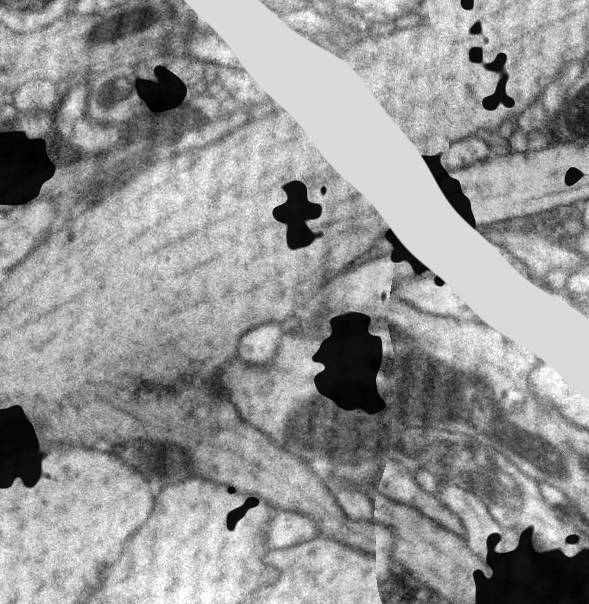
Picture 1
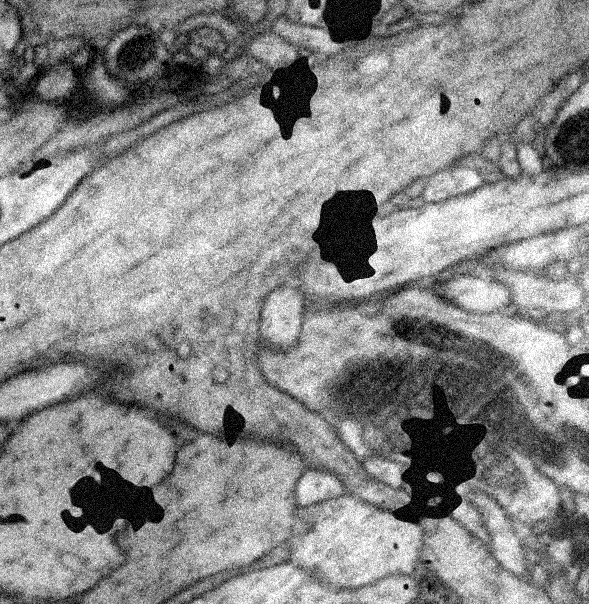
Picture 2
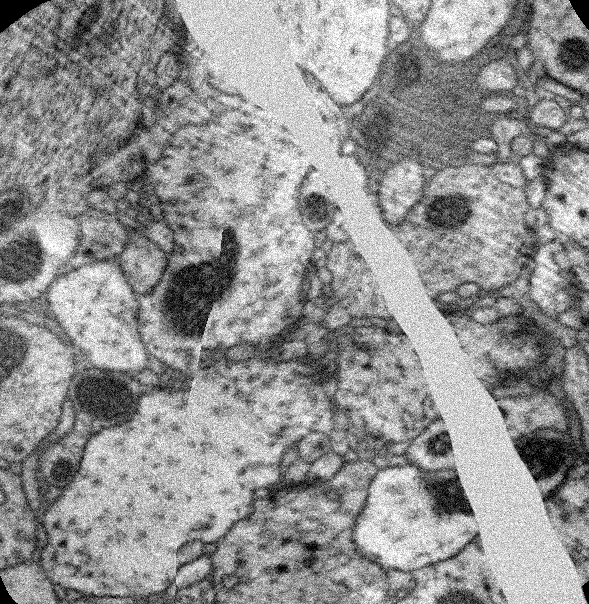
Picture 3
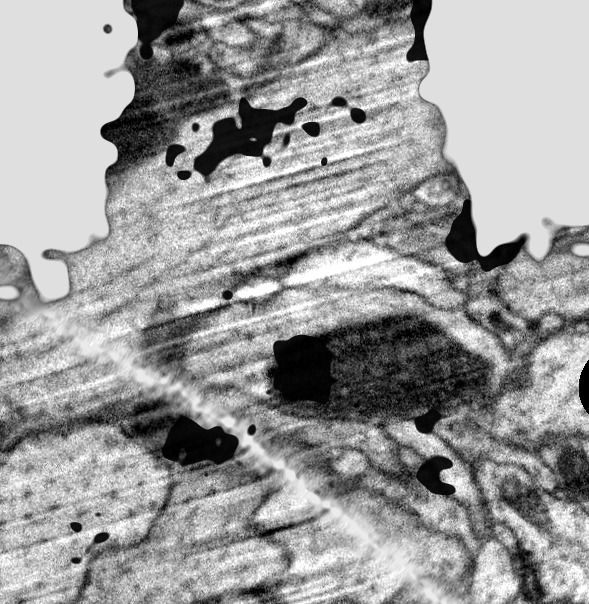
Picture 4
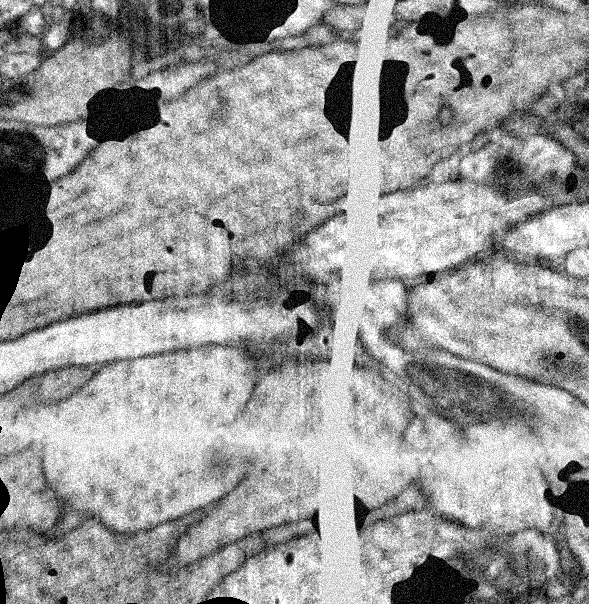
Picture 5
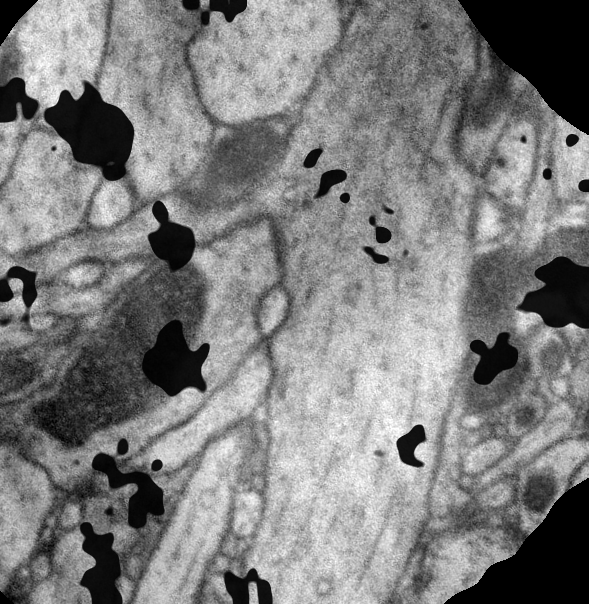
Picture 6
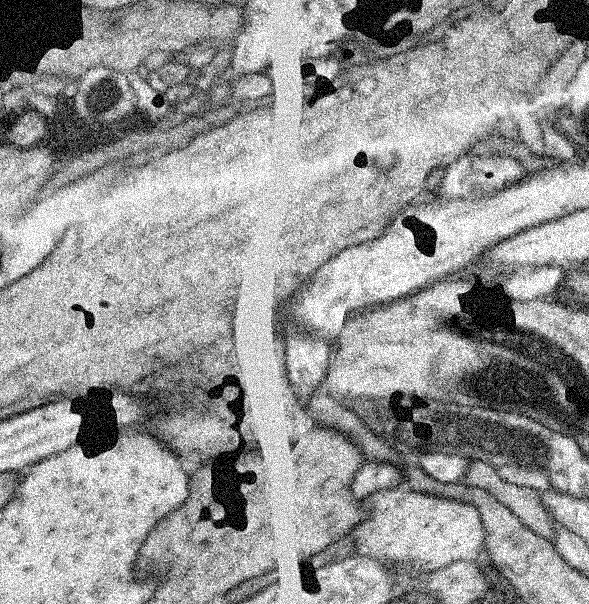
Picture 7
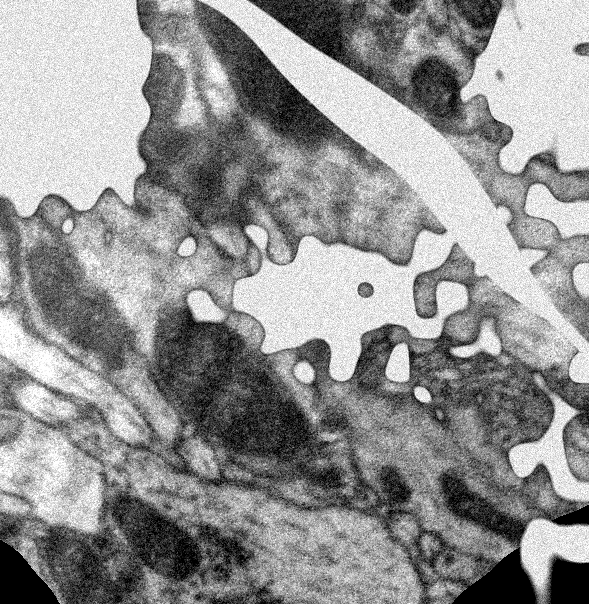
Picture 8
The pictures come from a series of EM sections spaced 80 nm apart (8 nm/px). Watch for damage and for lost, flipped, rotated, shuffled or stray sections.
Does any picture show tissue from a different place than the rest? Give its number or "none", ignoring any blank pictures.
3

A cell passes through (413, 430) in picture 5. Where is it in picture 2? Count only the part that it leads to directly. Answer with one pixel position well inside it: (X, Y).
(314, 486)

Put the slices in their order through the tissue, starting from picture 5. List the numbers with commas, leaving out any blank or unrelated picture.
5, 7, 2, 1, 6, 4, 8

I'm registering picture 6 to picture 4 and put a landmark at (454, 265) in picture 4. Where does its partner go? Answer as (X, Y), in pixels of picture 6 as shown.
(174, 475)

